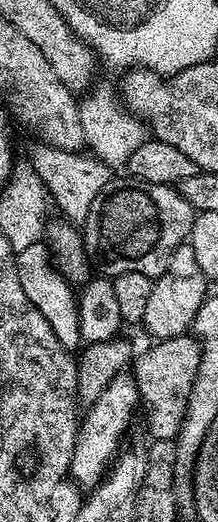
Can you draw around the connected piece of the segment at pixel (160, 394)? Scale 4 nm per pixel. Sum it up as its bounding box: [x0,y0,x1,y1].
[131,337,201,440]

